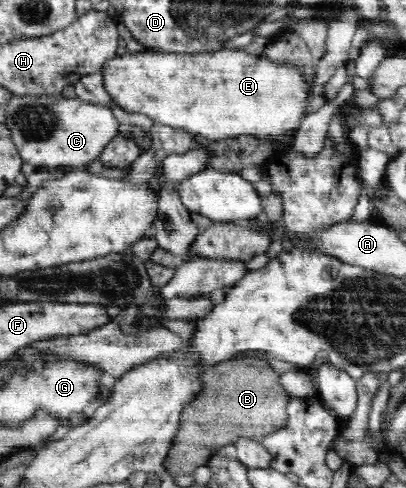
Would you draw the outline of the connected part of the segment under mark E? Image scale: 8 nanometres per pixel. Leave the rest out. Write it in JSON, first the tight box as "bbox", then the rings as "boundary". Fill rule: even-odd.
{"bbox":[100,50,310,146],"boundary":[[[146,50],[138,53],[127,52],[123,55],[117,55],[112,60],[106,62],[104,70],[100,73],[102,75],[103,87],[107,90],[108,95],[110,95],[110,99],[122,110],[128,113],[144,114],[148,118],[151,118],[152,121],[156,121],[156,123],[180,130],[190,136],[200,135],[210,142],[222,141],[234,137],[252,137],[256,141],[265,144],[266,138],[270,136],[272,140],[274,138],[282,138],[282,146],[286,146],[288,142],[293,142],[292,144],[294,144],[295,139],[292,130],[300,126],[300,120],[306,114],[306,106],[308,106],[308,100],[306,100],[308,98],[308,88],[310,88],[308,86],[308,80],[302,80],[302,76],[294,68],[290,68],[290,66],[274,66],[264,56],[252,56],[252,54],[246,54],[242,50],[236,50],[236,52],[234,50],[220,50],[220,52],[214,52],[214,54],[210,54],[210,51],[197,51],[192,54],[176,54],[175,51],[158,53],[156,51],[150,52]]]}

